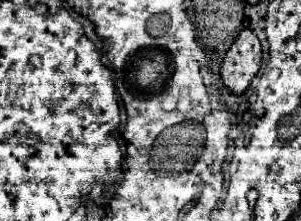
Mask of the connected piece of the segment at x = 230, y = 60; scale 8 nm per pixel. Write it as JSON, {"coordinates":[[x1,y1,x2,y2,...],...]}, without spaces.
{"coordinates":[[244,29,238,35,238,39,232,43,232,47,228,49,222,61,220,77,224,85,234,95,242,95,248,89,254,75,258,73,260,61,262,61,260,41,250,29]]}

